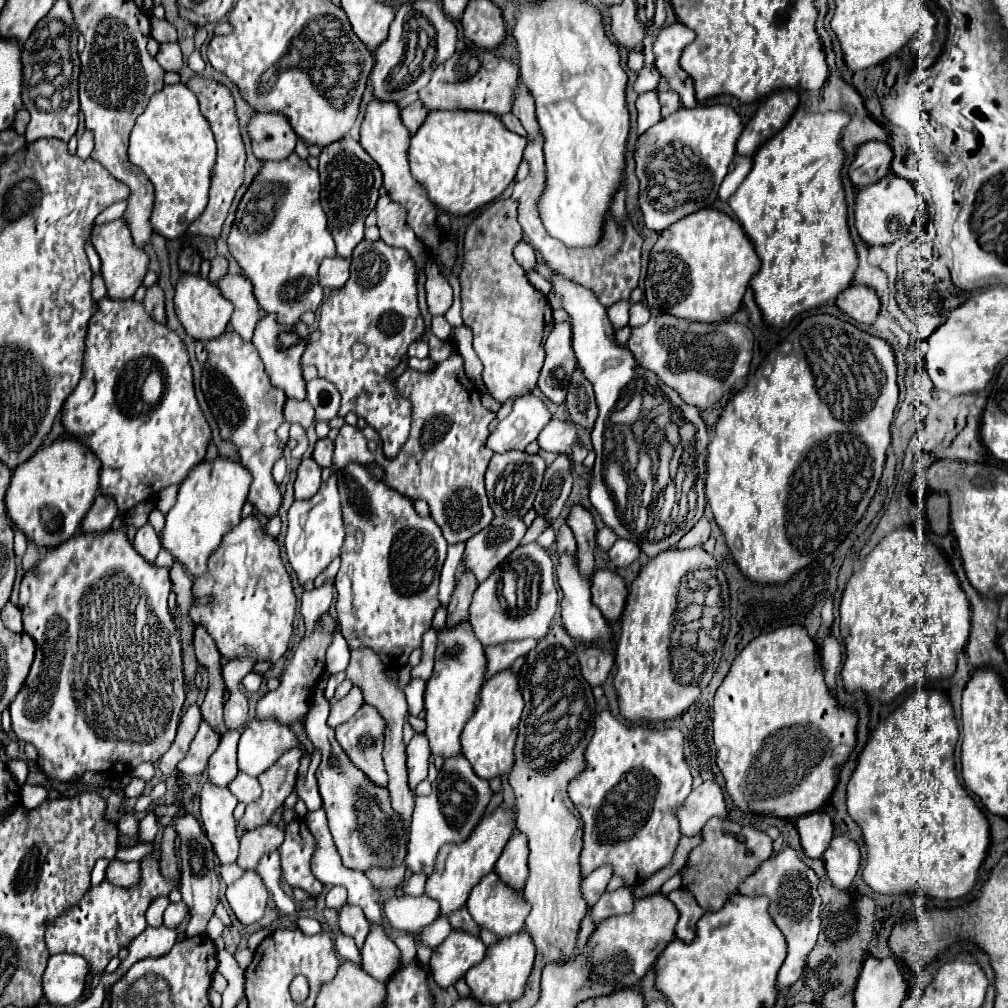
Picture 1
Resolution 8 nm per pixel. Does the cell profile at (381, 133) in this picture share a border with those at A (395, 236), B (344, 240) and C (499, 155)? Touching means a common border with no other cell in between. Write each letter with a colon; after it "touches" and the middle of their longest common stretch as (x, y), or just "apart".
A: touches (406, 222)
B: touches (373, 160)
C: touches (416, 178)

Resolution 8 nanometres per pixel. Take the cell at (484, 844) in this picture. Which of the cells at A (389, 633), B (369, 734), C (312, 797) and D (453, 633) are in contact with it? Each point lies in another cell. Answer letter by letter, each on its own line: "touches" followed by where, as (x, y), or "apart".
A: apart
B: apart
C: apart
D: apart

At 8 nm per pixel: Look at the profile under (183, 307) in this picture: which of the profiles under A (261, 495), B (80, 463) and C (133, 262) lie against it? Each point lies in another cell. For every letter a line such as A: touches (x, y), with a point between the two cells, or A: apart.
A: touches (216, 336)
B: apart
C: apart

